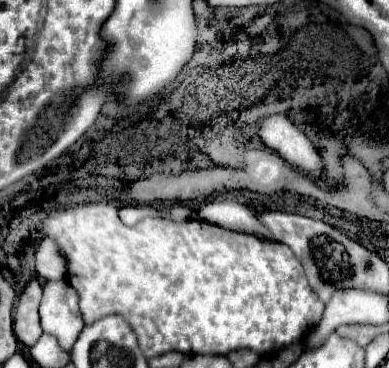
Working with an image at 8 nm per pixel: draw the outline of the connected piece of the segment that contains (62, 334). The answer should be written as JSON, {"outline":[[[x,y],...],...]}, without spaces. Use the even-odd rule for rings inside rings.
{"outline":[[[65,280],[47,282],[39,314],[43,332],[57,336],[59,346],[71,352],[85,326],[77,304],[77,292]]]}

